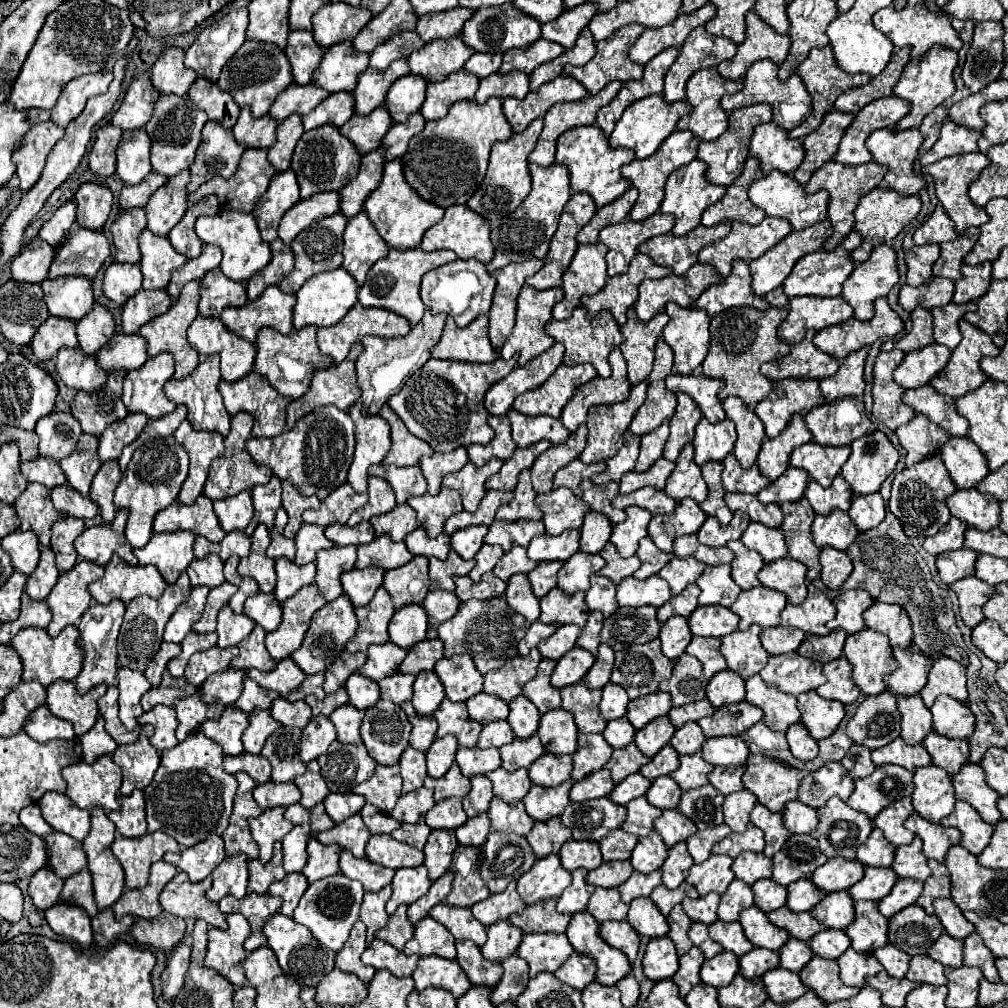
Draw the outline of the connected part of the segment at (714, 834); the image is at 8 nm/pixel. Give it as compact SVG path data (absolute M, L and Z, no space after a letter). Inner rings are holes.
M723 823L723 825L709 827L705 831L697 831L695 835L691 835L687 839L687 847L689 847L689 853L695 859L695 863L705 861L711 855L713 845L719 843L723 837L727 837L727 833L731 833L731 829Z

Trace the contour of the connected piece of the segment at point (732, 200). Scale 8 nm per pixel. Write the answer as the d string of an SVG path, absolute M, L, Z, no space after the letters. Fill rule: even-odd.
M749 155L745 159L743 171L737 177L737 181L733 181L733 185L727 187L725 197L703 213L701 225L713 227L713 225L719 225L725 221L731 221L731 223L739 221L739 223L749 223L749 225L761 223L765 219L765 211L751 205L751 201L747 197L747 189L755 181L757 173L759 173L759 161Z

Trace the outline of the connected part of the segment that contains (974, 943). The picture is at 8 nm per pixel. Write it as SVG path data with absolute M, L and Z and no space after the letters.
M973 933L965 939L965 959L963 959L963 963L969 965L969 967L979 967L987 981L991 981L991 983L999 981L999 973L995 969L995 957L983 945L983 939L977 933Z

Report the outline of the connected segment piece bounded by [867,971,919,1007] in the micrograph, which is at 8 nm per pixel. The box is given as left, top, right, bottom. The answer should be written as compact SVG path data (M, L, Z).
M881 971L873 977L867 977L867 985L881 993L883 1005L887 1005L887 1007L903 1007L907 993L913 991L915 987L919 987L919 983L909 981L909 979L891 977L887 971Z

